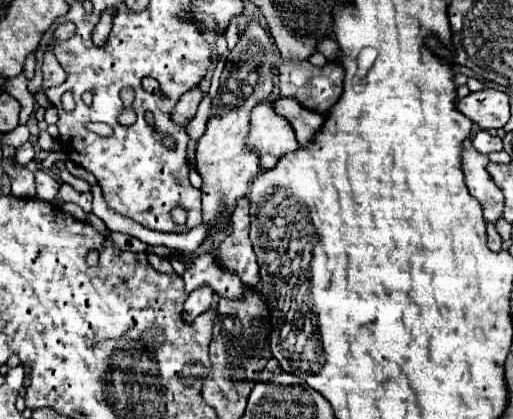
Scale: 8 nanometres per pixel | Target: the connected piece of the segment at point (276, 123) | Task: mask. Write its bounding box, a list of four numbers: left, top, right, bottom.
[247,101,299,169]

